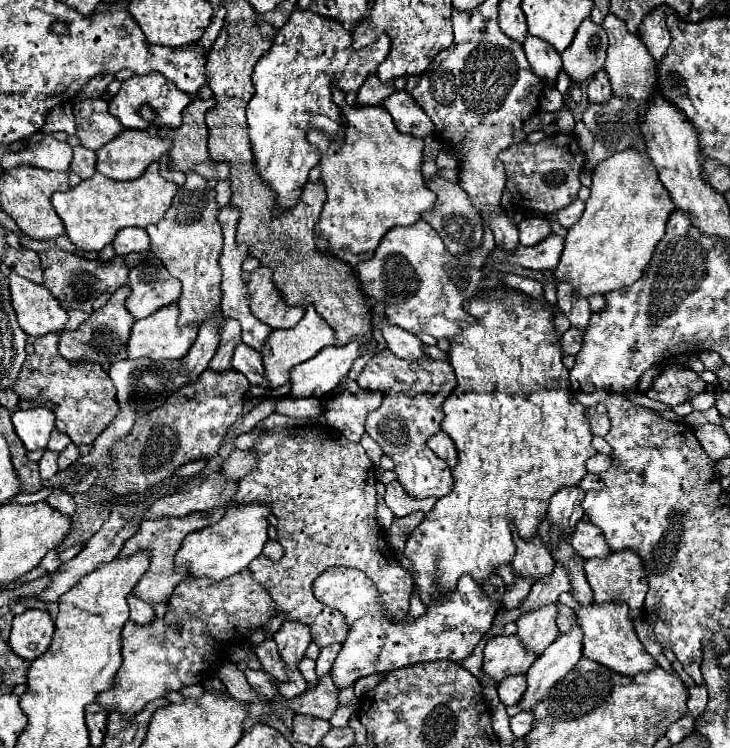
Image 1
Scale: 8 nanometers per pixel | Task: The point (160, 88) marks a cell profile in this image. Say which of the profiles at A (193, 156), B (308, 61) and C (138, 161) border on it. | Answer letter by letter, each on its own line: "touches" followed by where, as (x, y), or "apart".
A: touches (182, 115)
B: apart
C: touches (135, 128)

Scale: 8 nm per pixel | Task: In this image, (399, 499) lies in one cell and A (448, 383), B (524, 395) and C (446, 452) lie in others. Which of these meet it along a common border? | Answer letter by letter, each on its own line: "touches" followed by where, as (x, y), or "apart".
A: touches (413, 496)
B: touches (432, 507)
C: apart

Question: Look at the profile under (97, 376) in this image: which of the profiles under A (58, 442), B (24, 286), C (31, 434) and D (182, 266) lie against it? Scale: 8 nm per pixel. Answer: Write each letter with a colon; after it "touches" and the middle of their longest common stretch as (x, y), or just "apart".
A: touches (64, 434)
B: touches (47, 334)
C: touches (44, 406)
D: apart

